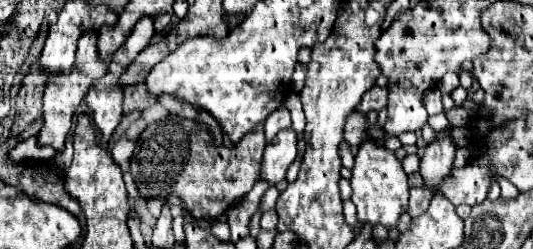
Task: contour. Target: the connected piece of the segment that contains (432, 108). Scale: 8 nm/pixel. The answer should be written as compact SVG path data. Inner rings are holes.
M438 88L429 89L423 98L423 104L429 116L442 113L444 111L442 104L442 94Z

